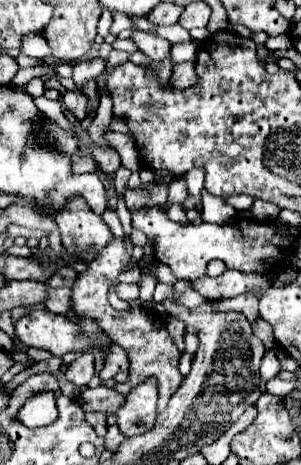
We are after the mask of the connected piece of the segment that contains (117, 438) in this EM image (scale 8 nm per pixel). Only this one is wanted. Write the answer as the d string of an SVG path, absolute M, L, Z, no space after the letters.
M118 425L108 427L108 433L106 433L106 449L118 449L124 439L126 437L122 437L122 431L118 429Z

